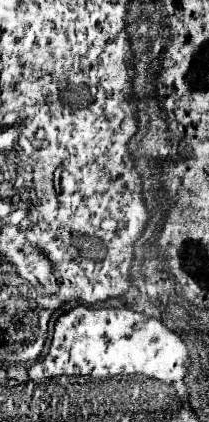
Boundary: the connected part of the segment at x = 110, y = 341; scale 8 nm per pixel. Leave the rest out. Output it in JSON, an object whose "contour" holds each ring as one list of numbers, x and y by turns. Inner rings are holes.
{"contour":[[75,305,59,315,49,353,25,369,25,379,43,381,43,377,59,377,59,373,67,373,67,377,95,377,95,381,103,381,103,377,147,377,151,385,175,385,179,397,173,397,173,405,189,405,183,385,187,361,185,343,161,321,127,307]]}

